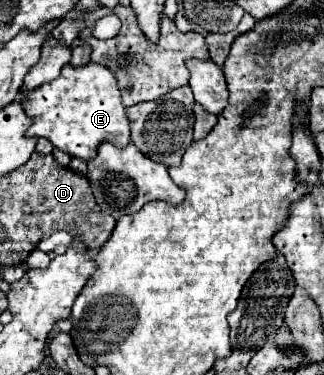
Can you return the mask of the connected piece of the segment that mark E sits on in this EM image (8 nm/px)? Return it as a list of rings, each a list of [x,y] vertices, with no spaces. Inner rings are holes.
[[[89,62],[79,68],[67,64],[59,78],[33,90],[21,104],[25,114],[33,120],[27,134],[47,138],[55,148],[71,158],[81,158],[85,162],[93,160],[101,142],[111,142],[117,148],[129,144],[129,118],[121,102],[117,80],[101,64]]]

